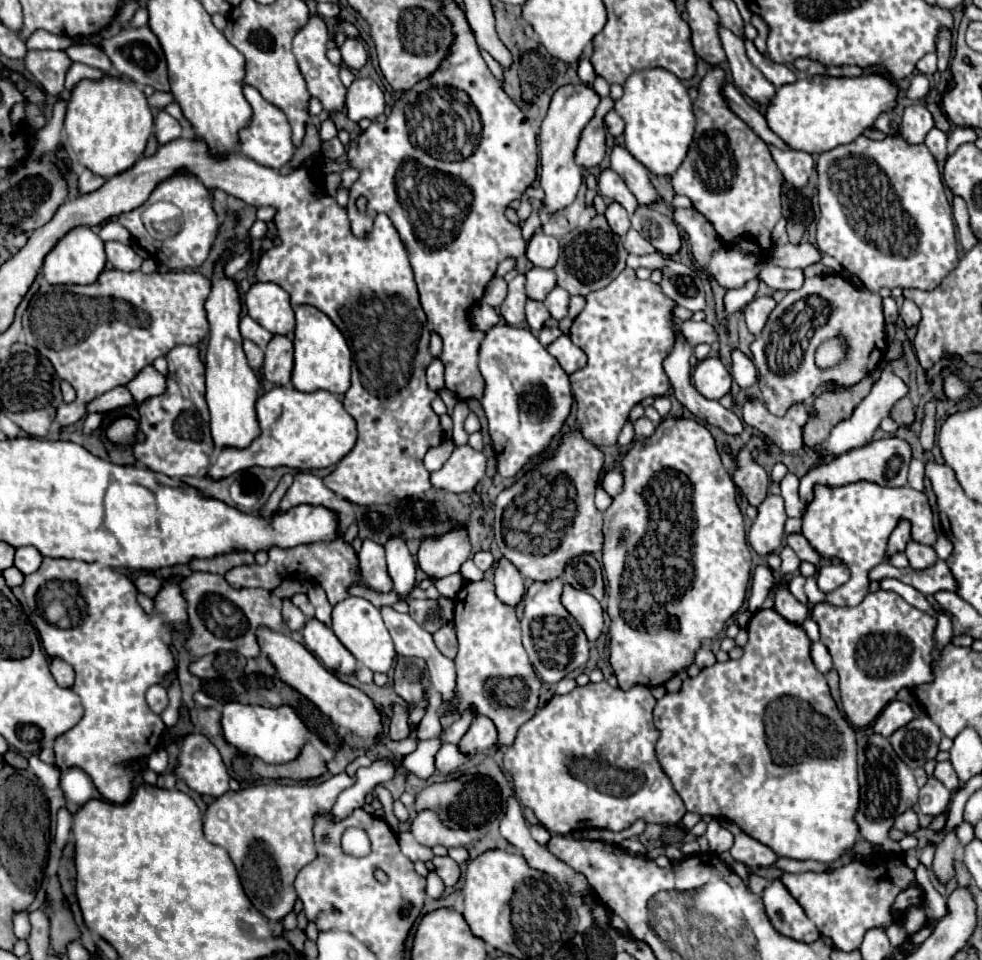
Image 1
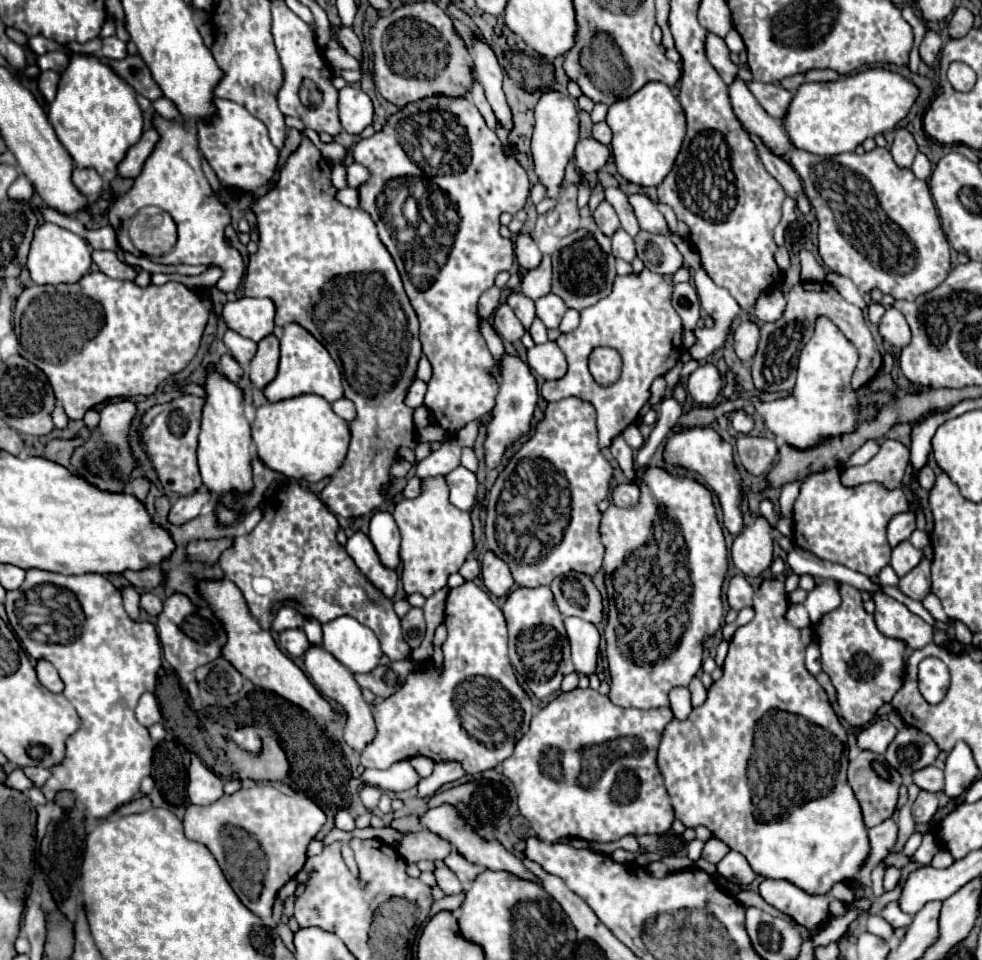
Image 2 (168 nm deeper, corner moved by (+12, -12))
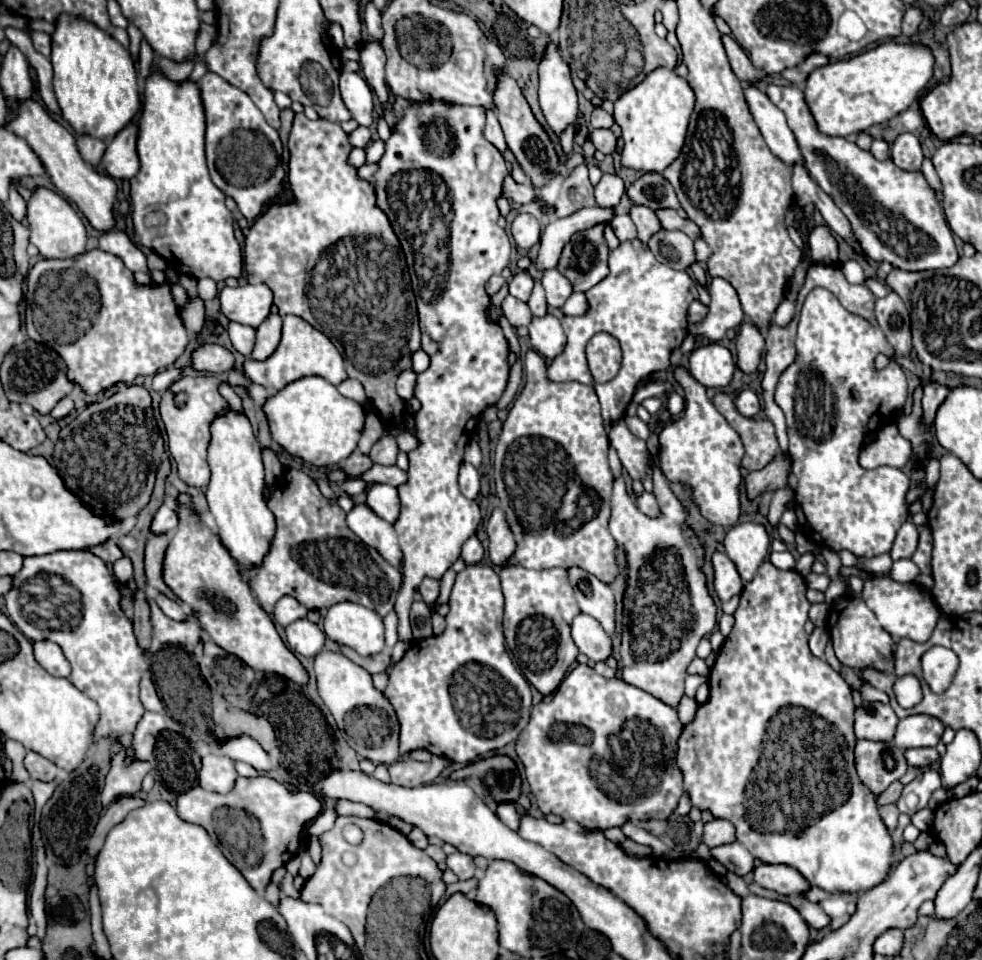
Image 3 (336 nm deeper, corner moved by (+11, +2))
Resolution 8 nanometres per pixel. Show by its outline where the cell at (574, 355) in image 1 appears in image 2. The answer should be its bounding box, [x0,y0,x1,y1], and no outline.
[527,341,567,379]

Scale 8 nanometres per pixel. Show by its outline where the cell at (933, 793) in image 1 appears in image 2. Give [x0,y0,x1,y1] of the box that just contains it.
[913,791,937,823]

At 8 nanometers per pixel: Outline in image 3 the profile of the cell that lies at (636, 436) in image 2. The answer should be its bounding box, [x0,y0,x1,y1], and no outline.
[624,417,650,441]

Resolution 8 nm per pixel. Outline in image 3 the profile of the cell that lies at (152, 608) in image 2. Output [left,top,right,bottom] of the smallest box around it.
[156,593,186,621]

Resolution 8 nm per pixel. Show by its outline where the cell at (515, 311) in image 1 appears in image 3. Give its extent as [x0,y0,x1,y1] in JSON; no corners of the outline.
[502,295,532,327]

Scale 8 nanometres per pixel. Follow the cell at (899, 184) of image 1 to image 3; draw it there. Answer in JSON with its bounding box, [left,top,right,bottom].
[766,85,958,271]

